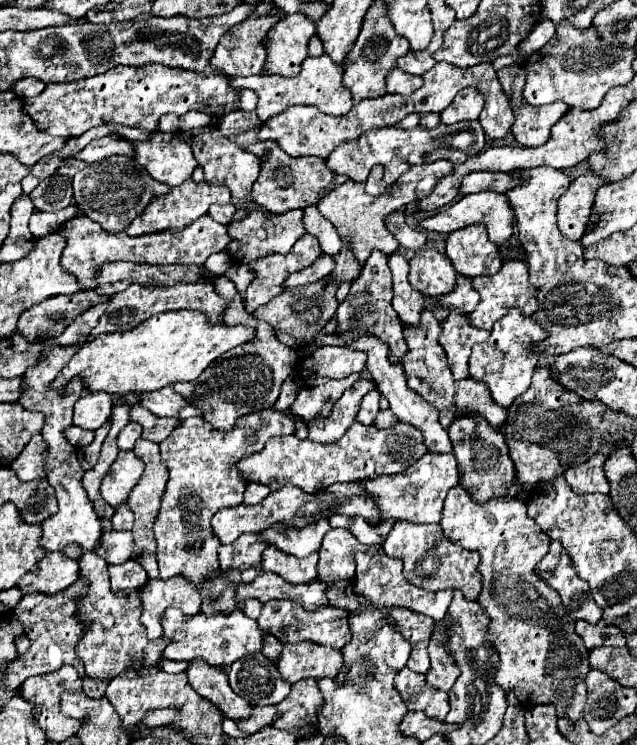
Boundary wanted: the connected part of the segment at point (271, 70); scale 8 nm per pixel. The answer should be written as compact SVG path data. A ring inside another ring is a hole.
M302 14L284 16L274 24L268 36L266 74L296 76L300 62L308 56L308 40L316 34L316 24L310 24Z

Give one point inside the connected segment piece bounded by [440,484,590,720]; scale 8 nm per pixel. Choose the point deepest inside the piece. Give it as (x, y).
(541, 657)

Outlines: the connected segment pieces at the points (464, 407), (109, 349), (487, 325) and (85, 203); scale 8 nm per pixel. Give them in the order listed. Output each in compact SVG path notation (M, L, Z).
M430 310L422 312L418 326L404 326L402 334L408 344L408 352L402 356L402 366L408 376L408 386L414 392L422 394L426 402L434 404L434 408L438 408L440 424L444 428L448 428L448 424L454 416L468 414L468 412L480 412L482 416L486 416L486 420L494 428L502 428L502 424L506 420L506 408L502 408L502 406L494 404L494 400L490 400L490 392L486 392L486 386L472 378L466 378L466 380L452 378L452 372L450 372L450 366L442 352L442 346L438 344L440 322L436 320L436 316Z
M196 310L154 314L130 332L110 332L88 340L56 376L54 388L62 388L74 376L80 376L88 390L110 394L152 392L174 382L192 382L212 360L254 336L256 328L212 324L208 316Z
M508 260L508 262L504 262L502 268L500 268L500 272L494 274L494 276L478 276L478 278L472 278L472 286L480 294L480 304L476 306L476 310L472 314L468 314L472 326L490 330L494 326L494 322L498 318L502 318L514 306L520 308L524 316L530 316L534 312L536 290L526 280L526 262L522 262L522 260Z
M110 156L100 162L88 164L72 178L72 186L74 202L80 206L80 210L108 232L126 230L126 224L130 224L130 220L142 214L142 210L154 196L166 194L170 190L168 184L156 182L148 176L144 168L138 168L138 164L134 164L130 156Z

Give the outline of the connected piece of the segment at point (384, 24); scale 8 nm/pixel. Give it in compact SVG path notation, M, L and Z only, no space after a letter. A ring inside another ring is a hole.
M382 2L370 6L362 30L352 44L352 50L346 54L344 62L344 84L352 92L352 100L360 102L364 98L376 98L386 94L386 72L396 66L398 56L404 56L408 52L408 40L398 36L394 32L394 26L390 20L386 20L386 8Z

